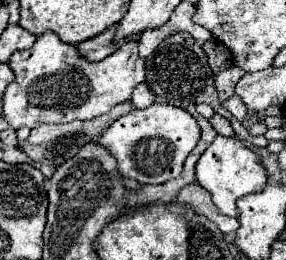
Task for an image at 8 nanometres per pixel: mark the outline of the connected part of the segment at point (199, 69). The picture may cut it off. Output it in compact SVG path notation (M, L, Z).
M176 32L168 38L164 38L160 42L160 46L156 48L156 52L146 58L146 84L150 86L150 90L164 98L168 104L174 106L186 106L186 104L198 104L198 102L206 102L210 104L218 114L226 116L228 120L232 120L234 116L224 110L224 106L220 104L218 96L216 96L216 88L214 88L214 74L208 66L206 54L204 50L196 44L196 40L188 34L188 32Z

